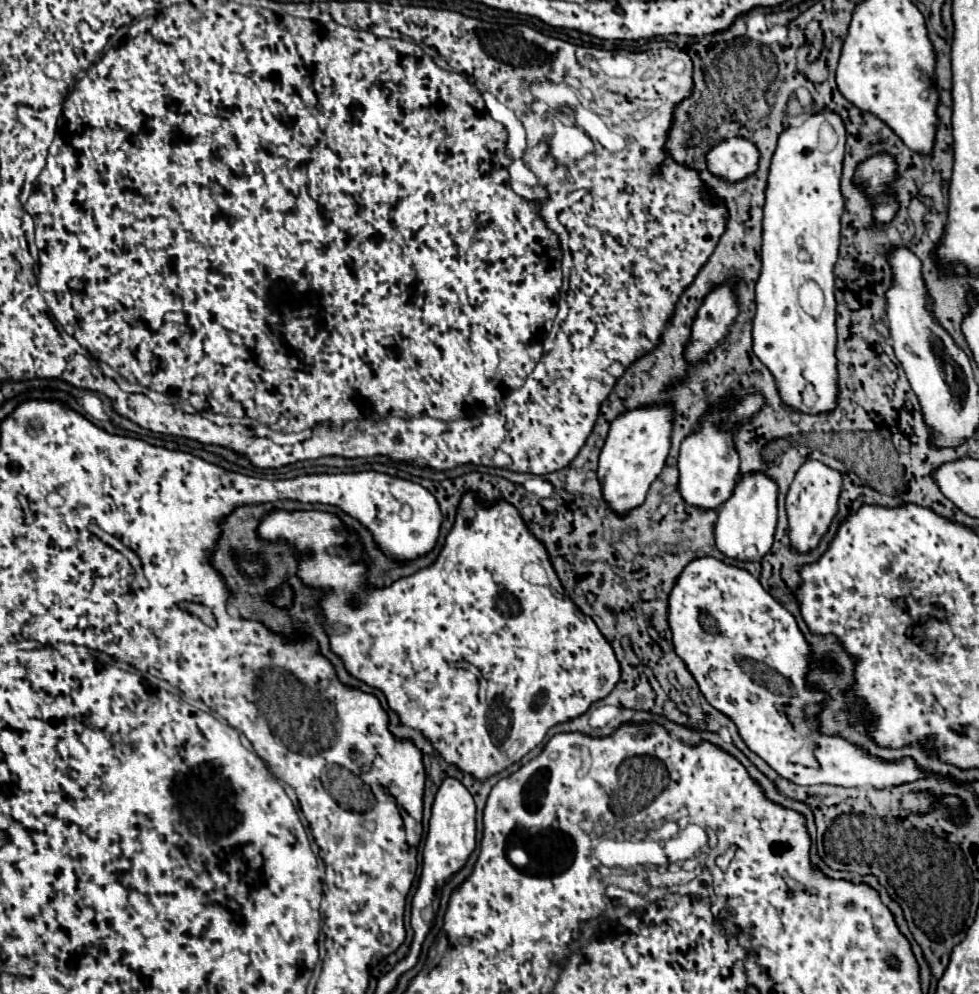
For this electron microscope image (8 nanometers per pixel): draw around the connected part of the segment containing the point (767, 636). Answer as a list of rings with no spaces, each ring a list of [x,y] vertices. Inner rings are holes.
[[[699,557],[693,559],[685,565],[681,575],[677,577],[671,593],[669,593],[669,609],[667,609],[667,623],[673,633],[673,645],[675,653],[683,659],[685,667],[689,673],[695,677],[703,697],[723,715],[727,715],[739,729],[741,739],[745,745],[757,753],[769,767],[773,767],[781,777],[789,779],[791,783],[797,785],[817,785],[817,783],[831,783],[831,785],[841,785],[841,787],[891,787],[899,785],[905,781],[913,781],[919,777],[925,777],[923,771],[917,769],[913,759],[901,759],[901,761],[879,761],[875,757],[865,755],[859,747],[839,739],[839,737],[821,737],[821,735],[803,735],[801,727],[811,725],[811,715],[819,711],[819,701],[823,697],[817,695],[817,691],[809,691],[805,687],[805,673],[807,673],[807,655],[809,655],[809,645],[803,639],[801,629],[797,627],[793,615],[783,609],[759,583],[757,577],[753,577],[749,571],[727,565],[715,557]],[[699,611],[707,611],[717,623],[719,623],[719,635],[709,635],[703,631],[703,627],[697,621]],[[737,657],[747,657],[755,659],[769,669],[777,671],[787,679],[791,685],[791,693],[773,693],[771,689],[755,683],[739,665]],[[811,747],[813,757],[809,761],[803,761],[803,749]]]

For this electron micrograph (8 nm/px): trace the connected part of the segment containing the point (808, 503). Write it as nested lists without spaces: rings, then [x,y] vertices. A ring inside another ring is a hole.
[[[809,459],[799,467],[787,493],[787,517],[789,517],[789,527],[791,527],[789,537],[795,549],[809,551],[817,547],[821,535],[827,531],[831,519],[837,513],[837,499],[841,493],[841,483],[843,483],[841,473],[833,467],[827,467],[825,463],[817,459]]]

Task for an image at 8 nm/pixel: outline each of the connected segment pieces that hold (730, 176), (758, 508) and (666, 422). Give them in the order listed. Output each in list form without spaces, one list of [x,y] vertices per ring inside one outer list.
[[[731,137],[711,147],[707,153],[707,169],[727,183],[737,183],[757,173],[759,157],[755,143],[745,137]]]
[[[763,471],[739,473],[731,497],[719,509],[719,521],[715,525],[715,543],[721,553],[737,561],[759,561],[773,545],[773,533],[777,527],[777,495],[779,487],[775,479]]]
[[[653,403],[635,409],[627,409],[611,421],[609,435],[601,449],[597,477],[601,481],[605,501],[617,513],[627,513],[629,509],[641,505],[651,483],[659,477],[665,467],[665,459],[671,447],[671,431],[675,421],[673,403]]]

